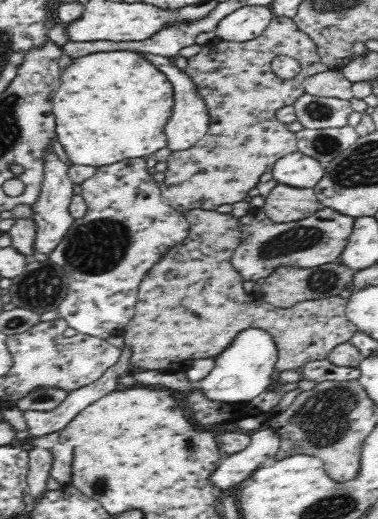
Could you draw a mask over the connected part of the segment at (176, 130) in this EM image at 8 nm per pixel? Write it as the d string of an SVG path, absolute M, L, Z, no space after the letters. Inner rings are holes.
M149 53L141 54L151 59L151 62L153 62L161 72L167 74L167 78L169 78L169 82L173 84L173 90L175 90L175 110L173 110L173 114L171 114L167 126L165 126L165 134L167 134L167 140L169 140L169 148L171 148L172 151L182 151L192 147L207 134L210 125L209 111L207 110L205 99L199 95L199 89L195 87L195 81L191 79L191 75L189 75L186 70L182 71L179 69L179 67L173 63L173 60Z

